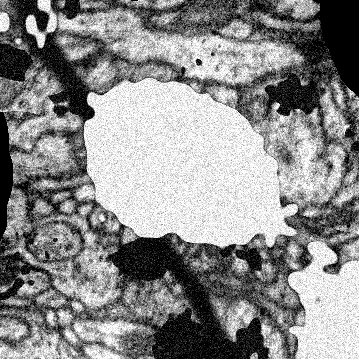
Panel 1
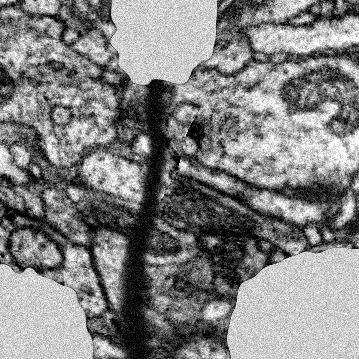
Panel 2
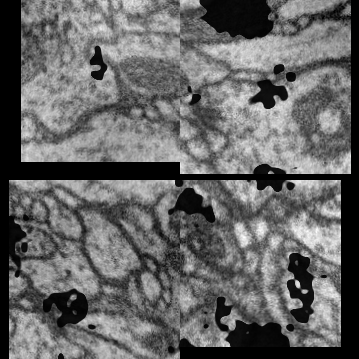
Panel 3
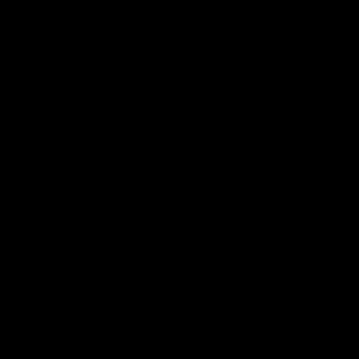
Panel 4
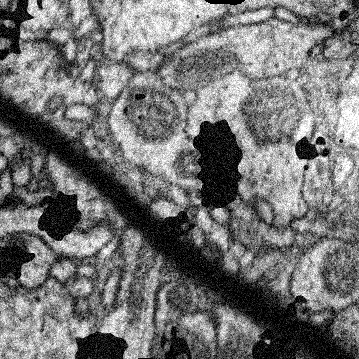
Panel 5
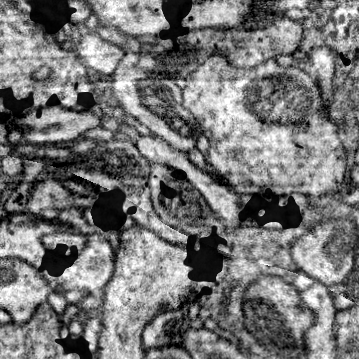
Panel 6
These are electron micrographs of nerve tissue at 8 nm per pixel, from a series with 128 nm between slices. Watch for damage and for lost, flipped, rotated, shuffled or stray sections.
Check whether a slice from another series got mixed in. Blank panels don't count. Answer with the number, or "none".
none

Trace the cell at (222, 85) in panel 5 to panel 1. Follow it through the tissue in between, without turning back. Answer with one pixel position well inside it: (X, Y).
(285, 153)

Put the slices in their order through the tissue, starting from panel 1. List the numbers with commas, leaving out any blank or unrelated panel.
1, 3, 2, 6, 5

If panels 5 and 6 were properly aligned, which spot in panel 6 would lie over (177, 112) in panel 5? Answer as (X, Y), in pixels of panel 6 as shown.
(171, 86)

